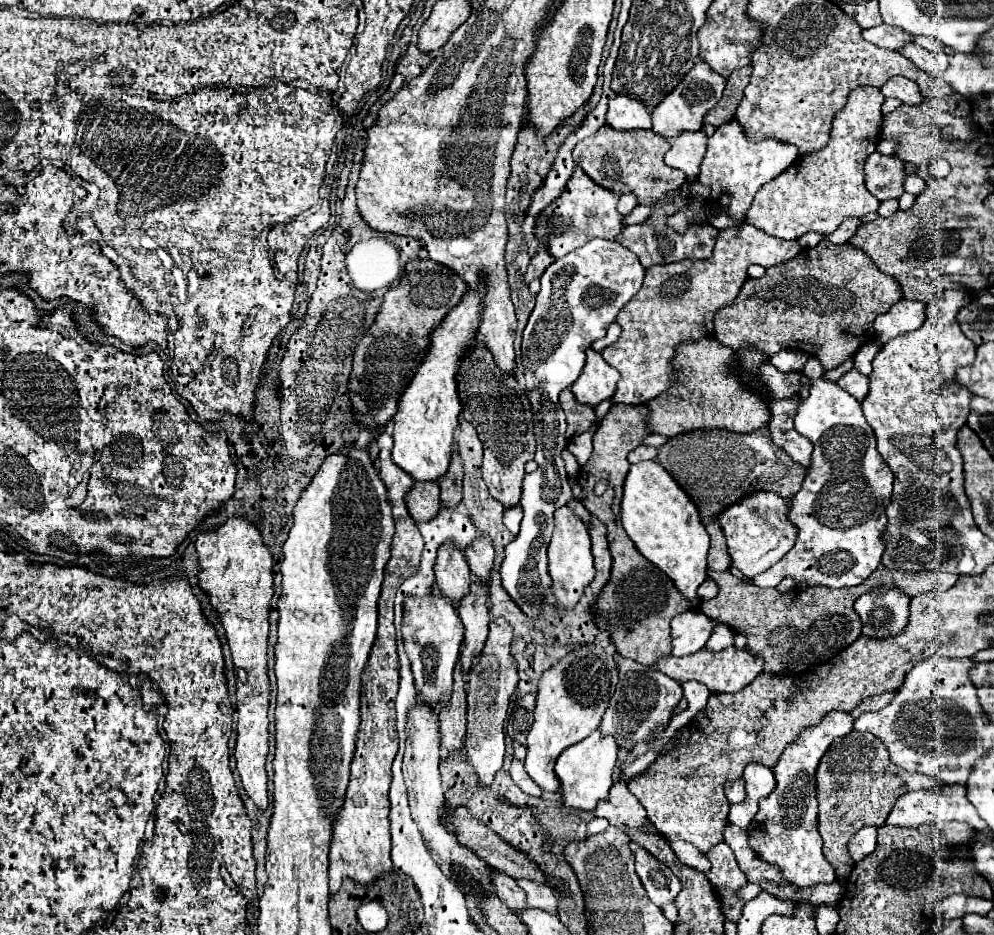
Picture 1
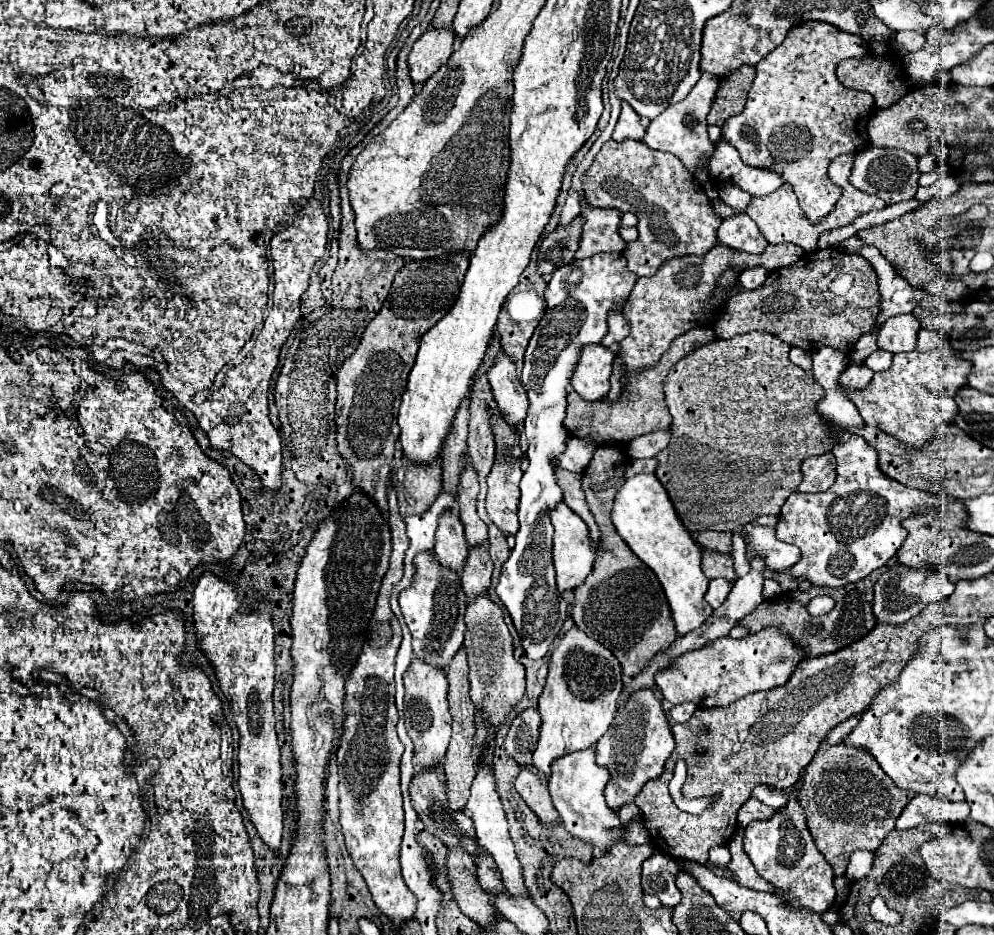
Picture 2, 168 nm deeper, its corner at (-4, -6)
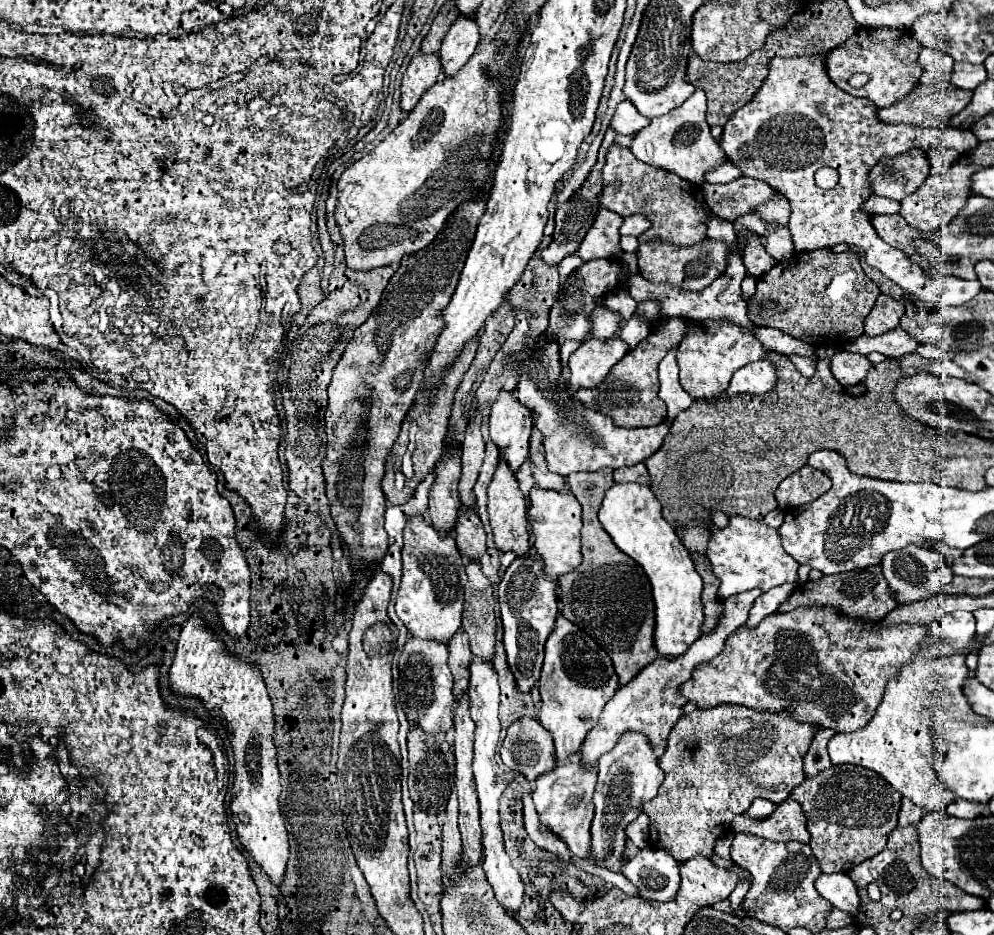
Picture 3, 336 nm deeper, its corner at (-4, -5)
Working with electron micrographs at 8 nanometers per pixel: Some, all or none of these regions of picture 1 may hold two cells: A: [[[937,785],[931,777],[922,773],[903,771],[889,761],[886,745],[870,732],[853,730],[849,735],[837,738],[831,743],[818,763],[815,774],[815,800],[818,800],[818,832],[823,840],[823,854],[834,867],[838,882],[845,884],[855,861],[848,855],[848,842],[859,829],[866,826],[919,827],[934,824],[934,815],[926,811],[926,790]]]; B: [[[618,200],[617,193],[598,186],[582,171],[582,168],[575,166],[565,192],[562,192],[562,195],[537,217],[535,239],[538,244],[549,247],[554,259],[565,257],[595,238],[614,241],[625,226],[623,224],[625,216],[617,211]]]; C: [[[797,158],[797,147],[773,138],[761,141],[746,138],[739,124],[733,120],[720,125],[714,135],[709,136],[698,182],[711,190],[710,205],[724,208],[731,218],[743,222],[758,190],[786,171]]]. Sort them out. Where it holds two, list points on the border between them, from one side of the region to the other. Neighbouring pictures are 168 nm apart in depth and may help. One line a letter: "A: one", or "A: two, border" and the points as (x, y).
A: two, border (925, 790), (911, 790), (902, 794), (887, 814), (885, 823)
B: one
C: one

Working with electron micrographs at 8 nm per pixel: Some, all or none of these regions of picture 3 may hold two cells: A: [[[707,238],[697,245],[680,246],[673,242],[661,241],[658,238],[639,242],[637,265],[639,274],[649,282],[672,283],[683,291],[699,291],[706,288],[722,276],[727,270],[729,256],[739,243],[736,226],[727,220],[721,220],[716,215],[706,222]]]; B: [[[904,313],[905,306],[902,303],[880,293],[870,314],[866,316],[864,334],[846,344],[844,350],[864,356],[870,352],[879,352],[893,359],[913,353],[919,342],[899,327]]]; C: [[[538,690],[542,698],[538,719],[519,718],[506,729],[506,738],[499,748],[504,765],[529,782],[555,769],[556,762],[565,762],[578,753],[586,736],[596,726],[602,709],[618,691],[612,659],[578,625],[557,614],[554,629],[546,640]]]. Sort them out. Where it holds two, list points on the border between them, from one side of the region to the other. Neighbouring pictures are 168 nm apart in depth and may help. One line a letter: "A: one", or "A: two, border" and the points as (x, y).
A: two, border (707, 237), (727, 242), (733, 248)
B: two, border (898, 327), (875, 336), (864, 334)
C: two, border (538, 719), (552, 737), (554, 759), (556, 761)

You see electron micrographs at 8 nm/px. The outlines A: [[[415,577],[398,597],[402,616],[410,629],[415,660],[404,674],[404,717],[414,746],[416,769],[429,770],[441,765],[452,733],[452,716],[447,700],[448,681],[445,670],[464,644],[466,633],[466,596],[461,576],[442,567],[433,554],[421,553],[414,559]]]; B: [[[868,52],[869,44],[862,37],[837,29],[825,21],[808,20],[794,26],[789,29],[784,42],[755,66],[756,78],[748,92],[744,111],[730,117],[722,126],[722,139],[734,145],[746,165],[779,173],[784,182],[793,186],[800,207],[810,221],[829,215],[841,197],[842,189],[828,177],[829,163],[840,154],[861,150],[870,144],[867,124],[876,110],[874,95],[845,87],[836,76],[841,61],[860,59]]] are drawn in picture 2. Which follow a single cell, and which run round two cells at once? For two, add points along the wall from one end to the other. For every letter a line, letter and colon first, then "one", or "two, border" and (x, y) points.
A: two, border (415, 658), (417, 657), (436, 668), (444, 670)
B: one

